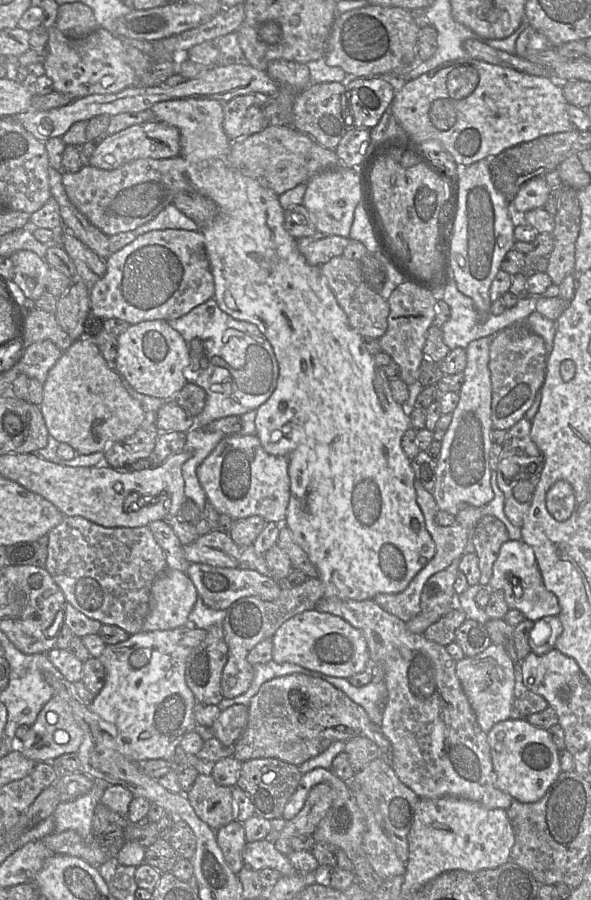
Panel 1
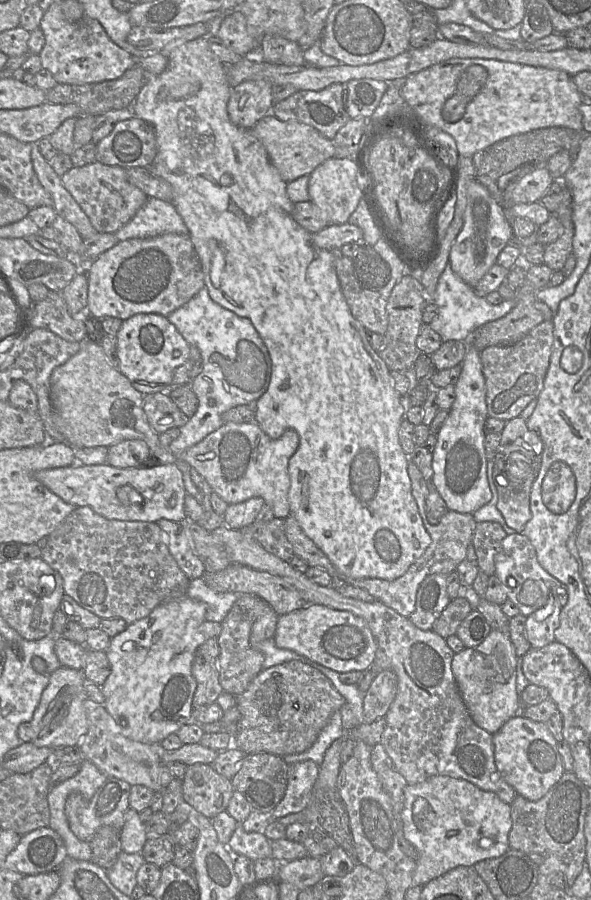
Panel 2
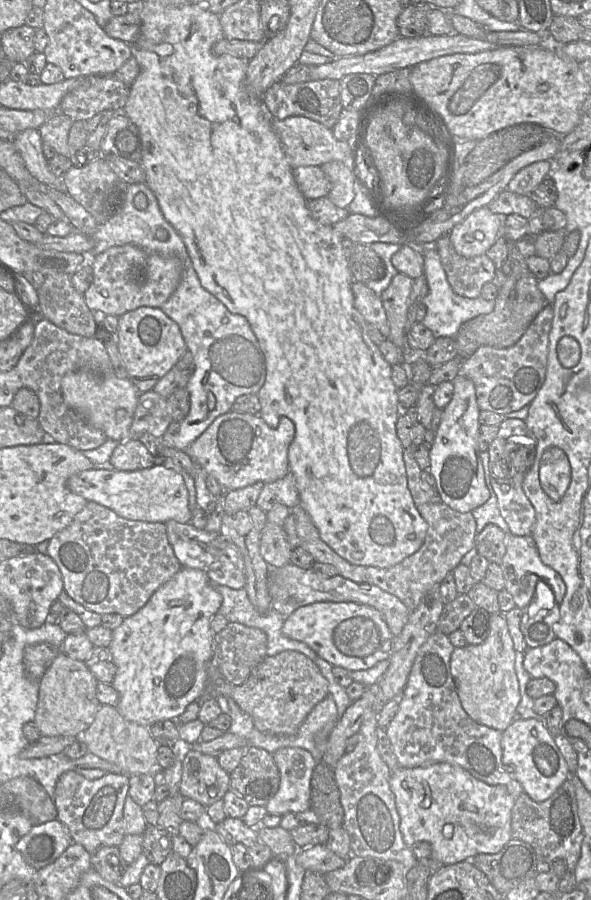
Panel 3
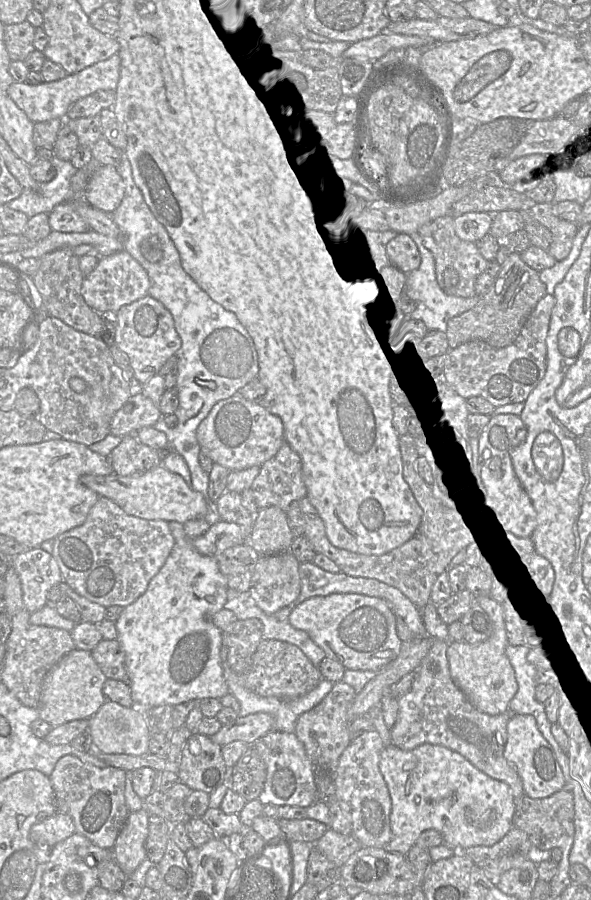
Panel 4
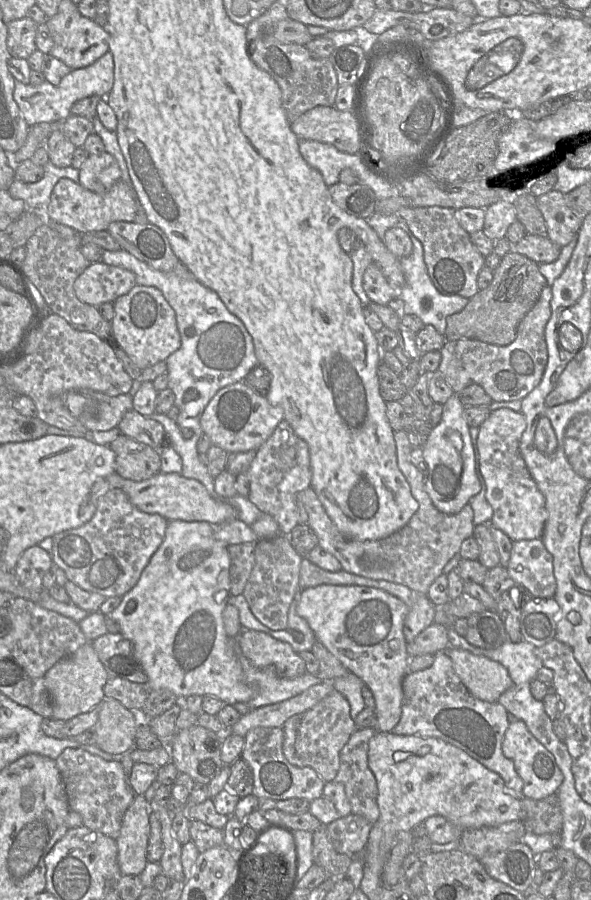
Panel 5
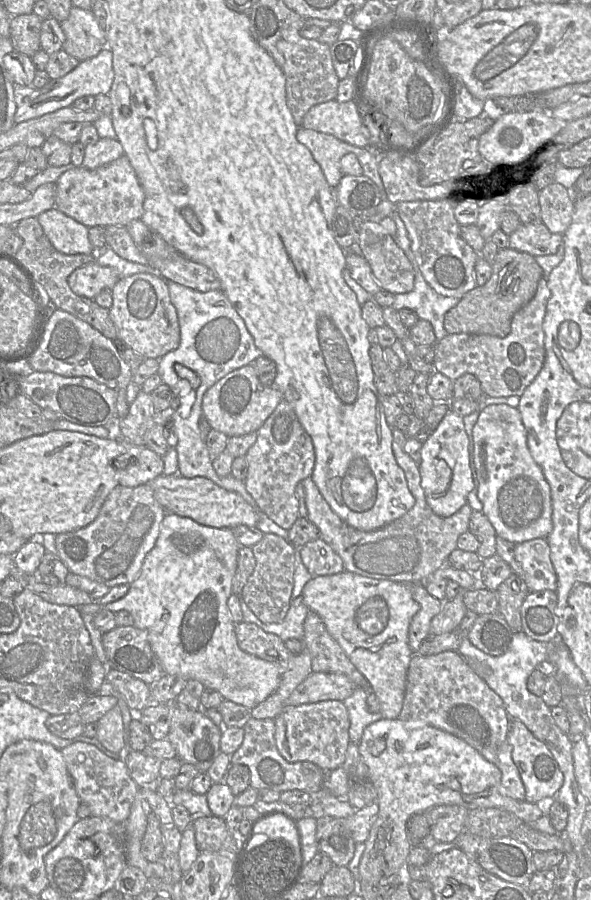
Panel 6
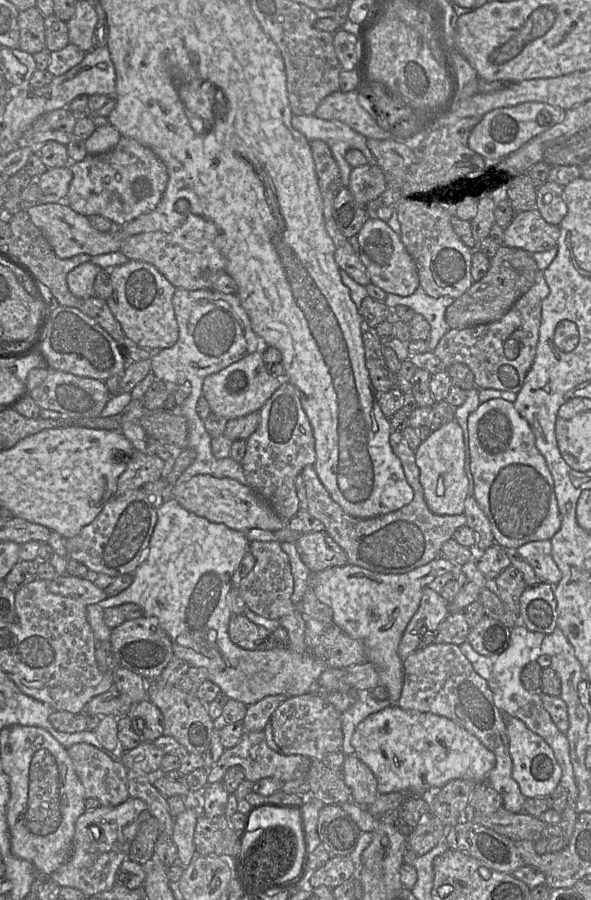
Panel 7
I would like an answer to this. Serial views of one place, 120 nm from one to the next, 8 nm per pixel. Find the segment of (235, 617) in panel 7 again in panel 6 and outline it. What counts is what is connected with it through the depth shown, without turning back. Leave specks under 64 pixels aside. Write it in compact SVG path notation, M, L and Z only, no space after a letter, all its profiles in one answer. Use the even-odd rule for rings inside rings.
M242 621L235 625L235 634L238 646L244 652L254 655L263 660L267 660L280 666L288 664L291 656L293 655L285 646L285 642L275 634L265 632L256 624Z

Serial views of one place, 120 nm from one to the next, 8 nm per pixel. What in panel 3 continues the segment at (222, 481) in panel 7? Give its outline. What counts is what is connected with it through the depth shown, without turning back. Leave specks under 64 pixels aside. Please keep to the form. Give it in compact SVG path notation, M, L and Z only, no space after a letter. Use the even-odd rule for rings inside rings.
M154 464L150 468L135 471L92 468L71 476L67 487L88 502L96 502L131 520L161 523L175 520L179 523L189 523L193 514L182 475L163 464Z

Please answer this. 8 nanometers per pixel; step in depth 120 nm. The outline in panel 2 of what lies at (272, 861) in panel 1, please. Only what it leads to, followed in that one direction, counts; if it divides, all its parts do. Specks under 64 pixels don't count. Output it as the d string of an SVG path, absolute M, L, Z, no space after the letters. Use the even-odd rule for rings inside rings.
M239 824L233 832L227 848L233 855L243 855L256 861L272 857L270 842L262 833L246 832Z

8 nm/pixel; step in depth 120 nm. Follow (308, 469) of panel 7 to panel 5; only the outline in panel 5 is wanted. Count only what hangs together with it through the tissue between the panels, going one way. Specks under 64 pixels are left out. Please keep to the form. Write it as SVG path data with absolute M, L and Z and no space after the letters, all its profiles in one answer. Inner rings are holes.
M394 431L397 463L410 485L419 508L409 522L390 536L378 540L358 541L344 536L327 514L314 489L310 486L298 493L307 512L307 525L318 538L318 545L332 554L346 572L374 580L402 584L427 594L433 581L443 573L445 565L459 554L462 542L473 536L473 509L467 503L456 514L445 514L433 504L425 487L425 475L411 462L412 446L405 431Z

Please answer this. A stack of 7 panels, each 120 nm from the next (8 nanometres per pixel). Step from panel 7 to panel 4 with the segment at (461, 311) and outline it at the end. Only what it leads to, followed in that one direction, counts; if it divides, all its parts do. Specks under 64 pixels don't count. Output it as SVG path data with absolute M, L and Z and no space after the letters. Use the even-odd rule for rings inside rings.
M511 252L502 263L491 289L480 297L473 308L448 321L446 335L450 349L471 341L483 341L494 348L511 345L546 294L546 285L541 281L539 272L526 264L520 253Z

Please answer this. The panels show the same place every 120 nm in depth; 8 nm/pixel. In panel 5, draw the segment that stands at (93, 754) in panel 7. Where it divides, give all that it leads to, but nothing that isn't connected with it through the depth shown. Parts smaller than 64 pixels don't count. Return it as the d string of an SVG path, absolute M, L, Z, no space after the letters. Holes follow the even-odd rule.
M66 748L56 759L71 811L79 813L83 825L116 840L123 816L136 796L119 761L106 761L80 748Z

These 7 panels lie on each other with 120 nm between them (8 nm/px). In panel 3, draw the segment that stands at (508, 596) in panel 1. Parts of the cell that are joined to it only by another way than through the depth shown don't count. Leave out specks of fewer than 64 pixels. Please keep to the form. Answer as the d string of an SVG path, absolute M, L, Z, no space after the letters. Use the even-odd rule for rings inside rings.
M506 534L506 552L500 563L503 569L505 589L513 597L517 607L525 609L531 602L536 587L521 590L521 579L526 574L536 574L545 581L560 604L566 592L566 584L561 575L546 565L540 558L532 536L514 536Z

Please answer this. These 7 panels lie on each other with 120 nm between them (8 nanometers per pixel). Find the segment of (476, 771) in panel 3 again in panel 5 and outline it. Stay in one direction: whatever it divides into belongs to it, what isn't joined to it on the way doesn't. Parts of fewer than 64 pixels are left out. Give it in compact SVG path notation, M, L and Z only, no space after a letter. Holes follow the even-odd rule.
M446 651L437 652L434 657L430 667L405 676L401 719L391 732L404 736L435 737L456 746L497 773L507 790L523 798L523 781L512 760L502 752L502 741L509 726L508 711L499 702L490 703L474 697L455 673Z

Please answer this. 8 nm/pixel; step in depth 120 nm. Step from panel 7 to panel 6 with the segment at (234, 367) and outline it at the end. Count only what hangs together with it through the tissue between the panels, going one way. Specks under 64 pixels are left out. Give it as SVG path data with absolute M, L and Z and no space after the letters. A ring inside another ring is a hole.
M251 364L236 369L218 380L203 397L202 412L212 429L228 437L256 432L283 400L282 393L261 384Z

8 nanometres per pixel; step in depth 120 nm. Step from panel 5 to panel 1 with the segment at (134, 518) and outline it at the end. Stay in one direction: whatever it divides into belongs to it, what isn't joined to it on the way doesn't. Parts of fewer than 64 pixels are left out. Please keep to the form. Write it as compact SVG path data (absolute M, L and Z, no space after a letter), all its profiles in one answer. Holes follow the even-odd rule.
M81 516L65 517L58 526L54 527L48 533L47 550L48 554L46 560L46 570L49 572L55 583L62 590L67 602L69 602L73 607L75 607L87 617L101 622L102 625L107 624L118 626L119 628L126 631L129 635L133 635L142 631L143 623L149 613L149 598L151 588L156 578L167 568L165 554L156 539L154 538L149 526L136 528L106 528L95 524Z

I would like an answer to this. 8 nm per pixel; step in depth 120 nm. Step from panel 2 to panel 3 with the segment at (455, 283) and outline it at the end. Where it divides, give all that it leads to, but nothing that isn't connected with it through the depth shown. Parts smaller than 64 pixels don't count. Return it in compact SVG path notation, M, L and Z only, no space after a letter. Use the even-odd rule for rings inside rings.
M435 249L423 253L424 275L429 287L428 294L423 298L422 304L426 306L427 313L422 324L432 331L436 338L450 337L455 339L459 327L466 321L481 314L490 313L495 306L495 300L485 300L482 297L467 298L456 294L451 288L439 254Z

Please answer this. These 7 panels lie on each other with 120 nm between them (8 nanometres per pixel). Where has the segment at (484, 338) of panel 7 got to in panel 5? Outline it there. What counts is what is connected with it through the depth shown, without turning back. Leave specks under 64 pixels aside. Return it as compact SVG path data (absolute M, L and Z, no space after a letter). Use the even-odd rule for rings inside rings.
M546 286L537 303L520 321L515 340L508 345L500 346L477 339L446 341L440 350L438 371L454 393L478 384L496 402L522 400L529 394L540 383L547 364L545 326L551 317L551 299L551 286Z

